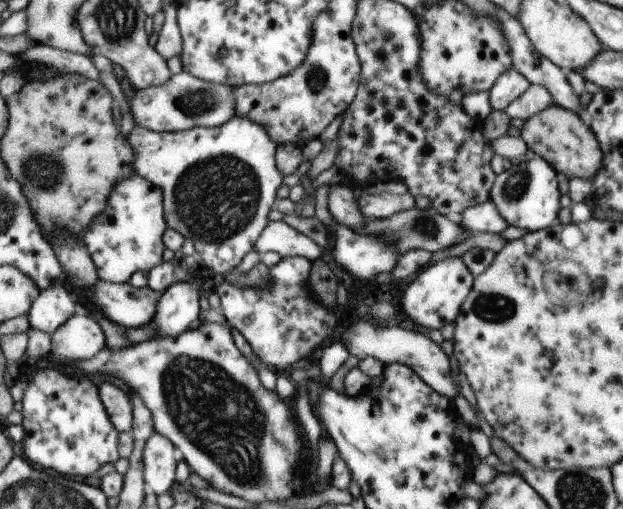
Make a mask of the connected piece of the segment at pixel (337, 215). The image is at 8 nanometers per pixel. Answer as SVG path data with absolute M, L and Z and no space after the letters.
M340 184L331 186L327 208L337 224L346 225L356 232L364 230L367 219L360 212L356 196L354 196L351 188L346 188Z

